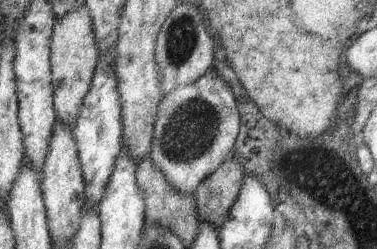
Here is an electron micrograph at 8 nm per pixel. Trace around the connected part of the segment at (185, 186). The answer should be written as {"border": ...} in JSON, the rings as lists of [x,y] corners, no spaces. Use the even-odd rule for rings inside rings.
{"border":[[[205,73],[193,84],[172,90],[160,102],[160,112],[156,116],[155,134],[152,140],[152,152],[148,158],[164,173],[168,183],[174,189],[187,195],[195,194],[203,180],[225,161],[225,156],[231,150],[235,150],[233,142],[239,128],[239,115],[235,104],[227,83],[223,84],[221,80],[217,80],[209,73]]]}

